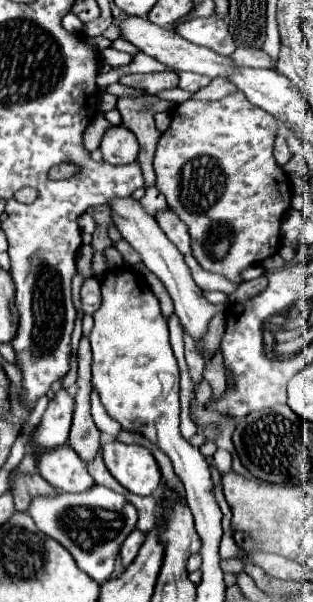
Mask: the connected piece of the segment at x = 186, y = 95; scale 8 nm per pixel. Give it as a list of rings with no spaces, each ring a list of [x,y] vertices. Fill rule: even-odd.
[[[176,87],[176,89],[170,89],[166,93],[158,93],[158,97],[160,99],[166,99],[166,101],[172,101],[172,103],[182,103],[182,101],[190,99],[192,93],[190,91],[182,91],[180,87]]]

